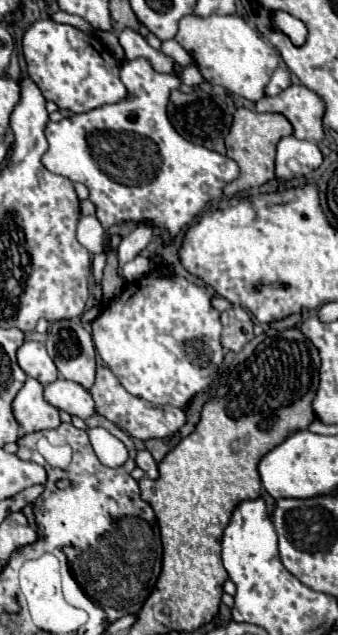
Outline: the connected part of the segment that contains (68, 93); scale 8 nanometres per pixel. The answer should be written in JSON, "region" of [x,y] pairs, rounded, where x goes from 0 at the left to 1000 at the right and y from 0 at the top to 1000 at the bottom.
{"region":[[[112,31],[77,47],[65,76],[89,123],[118,135],[130,154],[154,157],[172,170],[243,180],[373,154],[373,135],[355,126],[355,98],[272,54],[160,31]]]}

